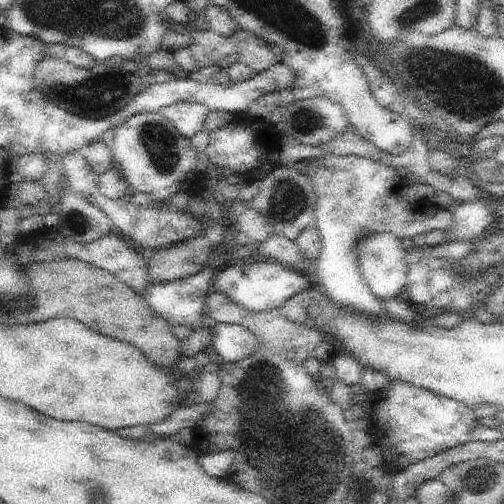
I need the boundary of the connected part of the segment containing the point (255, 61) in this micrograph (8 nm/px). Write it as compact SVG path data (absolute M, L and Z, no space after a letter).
M190 27L190 33L192 34L193 41L189 46L190 51L192 51L191 55L194 57L196 65L199 66L199 68L220 66L220 68L226 69L231 64L242 62L250 66L251 70L260 73L270 69L270 66L274 66L277 62L274 54L272 54L271 46L266 40L262 40L262 38L242 28L236 30L230 38L226 38L222 36L222 34L217 34L211 29L200 31L194 27Z

